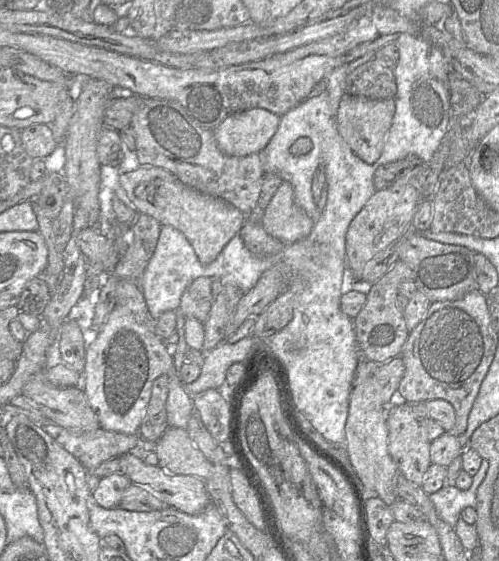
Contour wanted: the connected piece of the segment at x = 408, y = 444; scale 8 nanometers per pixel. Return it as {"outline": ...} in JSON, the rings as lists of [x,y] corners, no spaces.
{"outline":[[[389,401],[389,405],[387,407],[387,426],[388,426],[388,449],[389,449],[389,453],[392,457],[392,459],[396,463],[399,471],[405,476],[406,479],[421,486],[423,483],[424,475],[425,475],[427,469],[429,468],[429,466],[432,464],[431,460],[430,460],[430,443],[431,442],[427,439],[425,432],[423,431],[423,429],[420,426],[419,420],[414,416],[412,409],[411,409],[411,404],[405,403],[405,404],[398,405],[398,406],[390,406],[390,401]]]}

